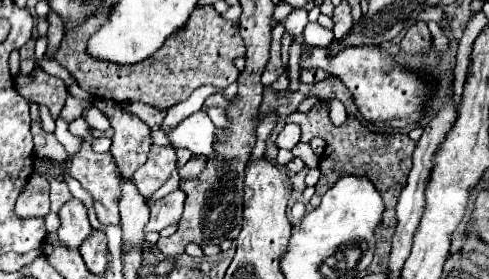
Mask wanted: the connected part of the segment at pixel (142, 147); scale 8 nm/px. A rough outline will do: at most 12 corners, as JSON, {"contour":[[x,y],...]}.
{"contour":[[97,100],[115,134],[109,152],[121,176],[147,160],[151,128],[117,102]]}

